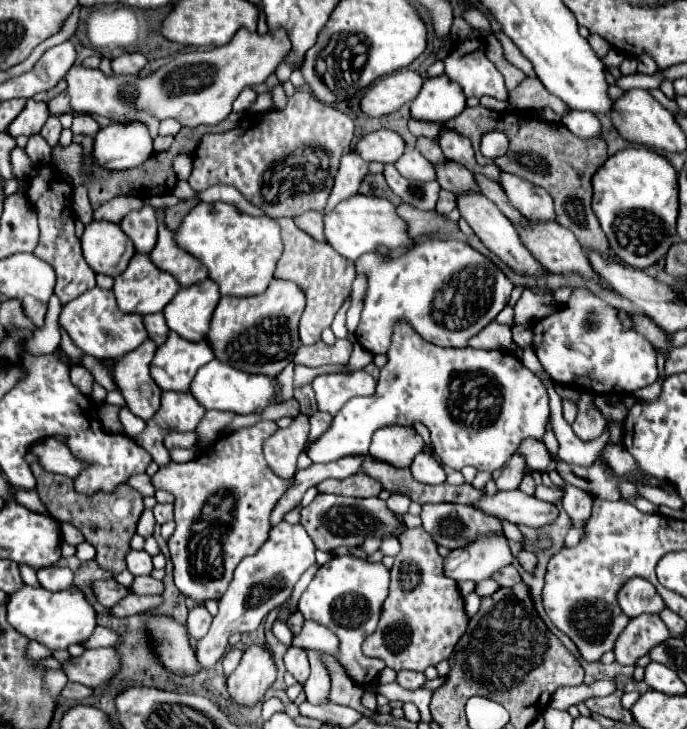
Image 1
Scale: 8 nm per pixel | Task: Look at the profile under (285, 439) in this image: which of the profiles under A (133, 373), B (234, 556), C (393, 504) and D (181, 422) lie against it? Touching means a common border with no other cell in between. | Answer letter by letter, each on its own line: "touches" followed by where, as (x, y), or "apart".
A: apart
B: touches (267, 462)
C: apart
D: apart

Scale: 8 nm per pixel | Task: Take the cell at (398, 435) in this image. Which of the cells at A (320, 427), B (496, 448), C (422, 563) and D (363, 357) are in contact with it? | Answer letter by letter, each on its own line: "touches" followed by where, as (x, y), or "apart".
A: apart
B: touches (384, 427)
C: apart
D: apart

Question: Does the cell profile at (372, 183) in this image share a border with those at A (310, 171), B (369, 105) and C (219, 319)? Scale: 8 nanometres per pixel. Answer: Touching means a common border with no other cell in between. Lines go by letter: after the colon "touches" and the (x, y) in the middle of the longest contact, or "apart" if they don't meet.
A: apart
B: apart
C: apart

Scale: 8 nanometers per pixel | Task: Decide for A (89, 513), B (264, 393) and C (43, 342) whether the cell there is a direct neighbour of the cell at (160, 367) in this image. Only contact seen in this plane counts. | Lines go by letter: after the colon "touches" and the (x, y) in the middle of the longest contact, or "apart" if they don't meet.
A: apart
B: touches (197, 372)
C: apart

